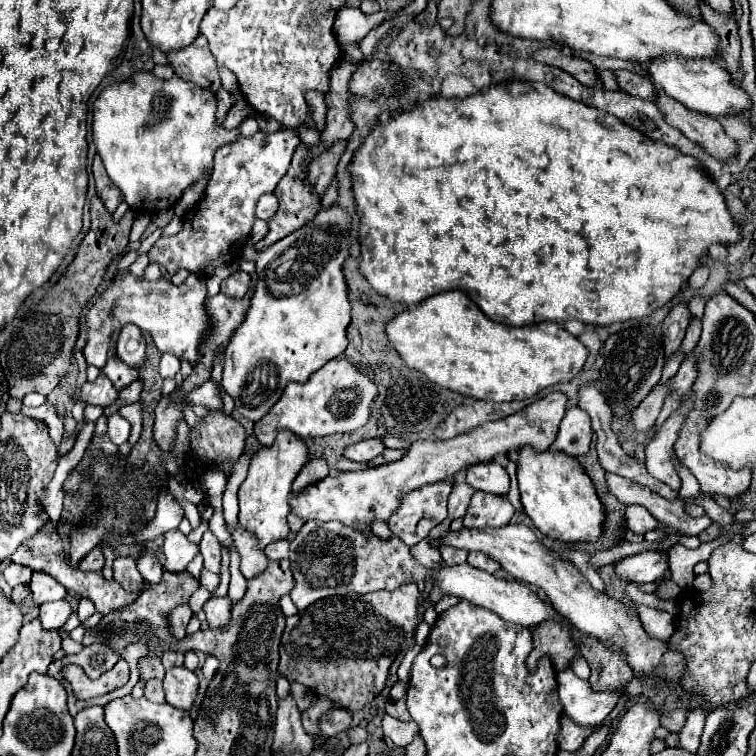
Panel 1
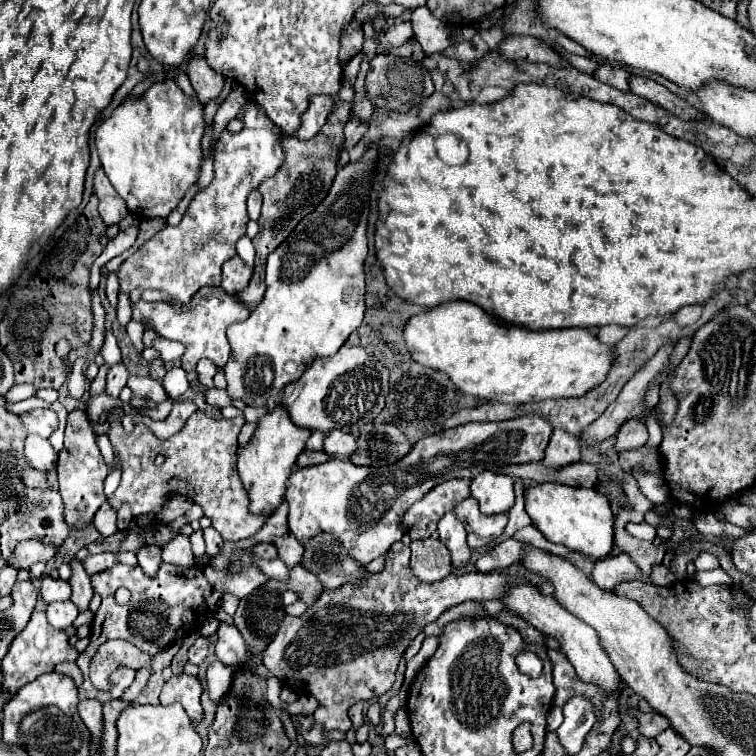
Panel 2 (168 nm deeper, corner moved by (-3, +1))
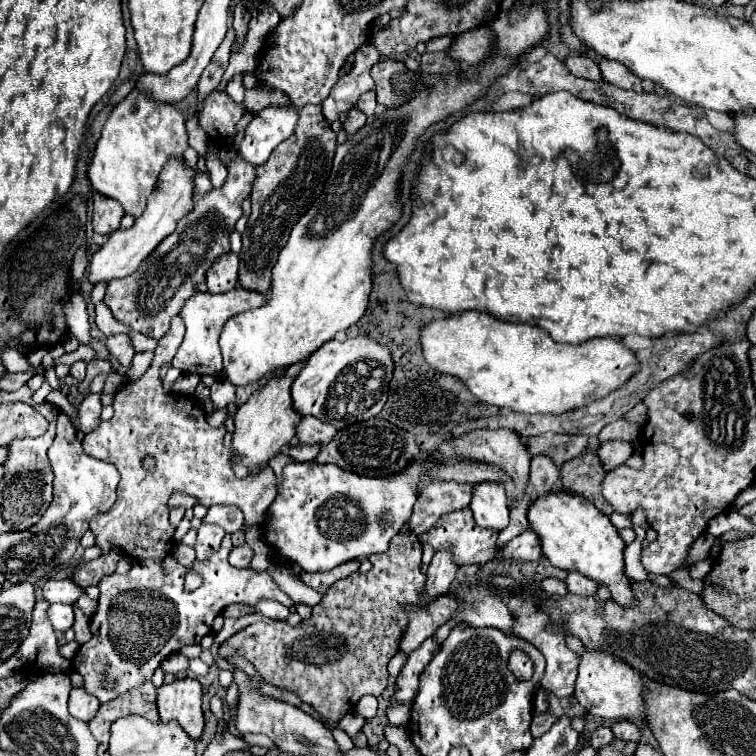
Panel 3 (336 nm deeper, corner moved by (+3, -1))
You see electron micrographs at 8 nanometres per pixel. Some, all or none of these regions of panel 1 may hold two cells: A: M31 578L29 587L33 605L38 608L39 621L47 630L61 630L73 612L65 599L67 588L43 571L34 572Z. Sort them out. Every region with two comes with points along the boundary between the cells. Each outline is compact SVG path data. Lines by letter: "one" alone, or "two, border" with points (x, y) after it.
A: two, border (64, 599), (43, 602), (37, 607)

